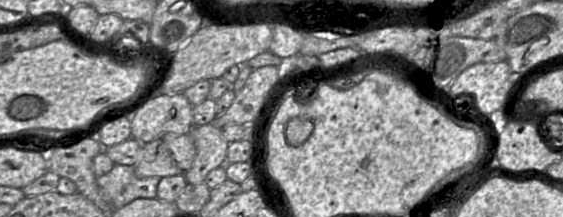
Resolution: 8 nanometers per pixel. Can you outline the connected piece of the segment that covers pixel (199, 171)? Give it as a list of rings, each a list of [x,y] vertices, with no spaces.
[[[213,123],[193,126],[189,134],[196,147],[196,156],[184,177],[187,184],[202,184],[210,171],[231,164],[227,163],[229,142],[221,128]]]

